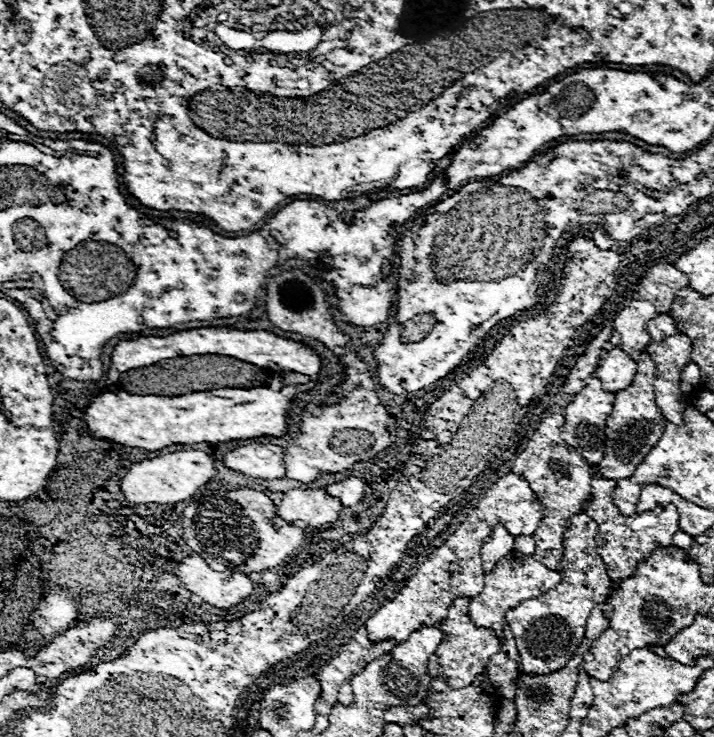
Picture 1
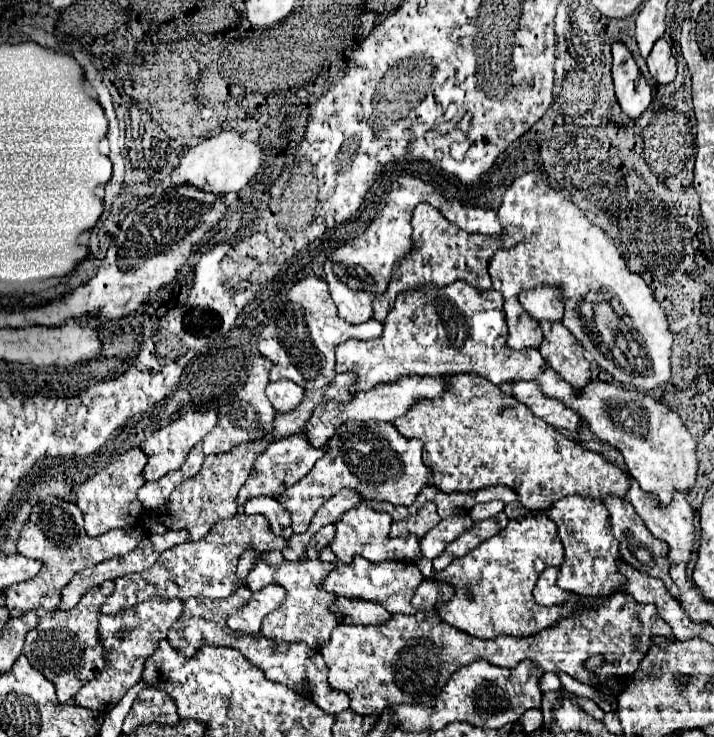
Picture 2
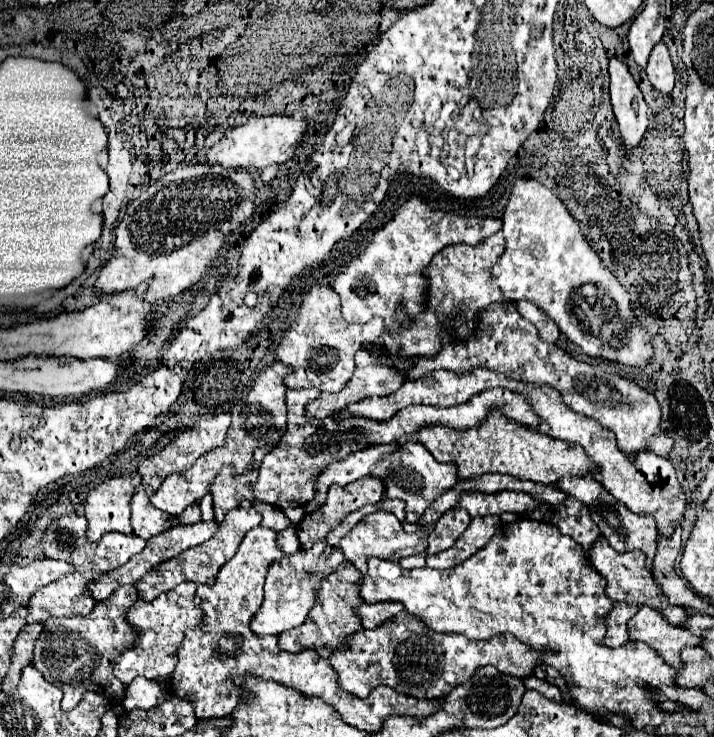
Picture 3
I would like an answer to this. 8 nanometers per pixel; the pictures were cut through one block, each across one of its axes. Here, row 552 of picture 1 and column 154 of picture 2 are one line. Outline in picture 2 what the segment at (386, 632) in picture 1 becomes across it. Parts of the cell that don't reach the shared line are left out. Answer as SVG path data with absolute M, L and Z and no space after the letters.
M198 410L198 412L184 412L180 414L176 420L172 420L168 426L152 432L152 436L144 438L140 444L140 448L148 454L148 464L144 468L144 478L146 480L158 480L158 476L164 476L170 470L176 470L182 466L182 462L186 460L188 452L192 450L194 444L198 444L208 432L212 432L212 428L216 426L218 420L218 412L216 410Z

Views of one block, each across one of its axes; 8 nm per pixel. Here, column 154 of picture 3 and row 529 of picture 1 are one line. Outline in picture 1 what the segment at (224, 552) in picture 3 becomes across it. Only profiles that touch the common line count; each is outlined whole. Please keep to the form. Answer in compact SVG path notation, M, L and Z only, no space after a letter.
M574 514L568 522L568 530L564 532L560 586L528 602L520 602L506 614L506 620L514 632L514 640L522 658L520 670L524 670L526 674L550 674L560 670L576 654L584 638L584 624L590 616L590 610L598 602L604 602L612 588L612 580L606 574L604 562L596 552L596 532L598 524L590 516Z

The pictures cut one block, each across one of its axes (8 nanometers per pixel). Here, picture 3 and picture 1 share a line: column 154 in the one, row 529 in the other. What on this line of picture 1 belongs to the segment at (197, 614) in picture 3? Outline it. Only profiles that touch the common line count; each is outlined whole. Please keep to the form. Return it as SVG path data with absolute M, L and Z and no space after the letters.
M594 472L592 474L592 498L582 506L582 512L586 512L598 524L596 548L606 564L608 576L612 580L624 580L632 576L632 572L636 570L636 564L642 558L650 556L654 548L672 544L672 536L678 532L678 512L672 504L660 504L654 510L624 516L612 502L616 484L618 480L608 480L602 474Z

